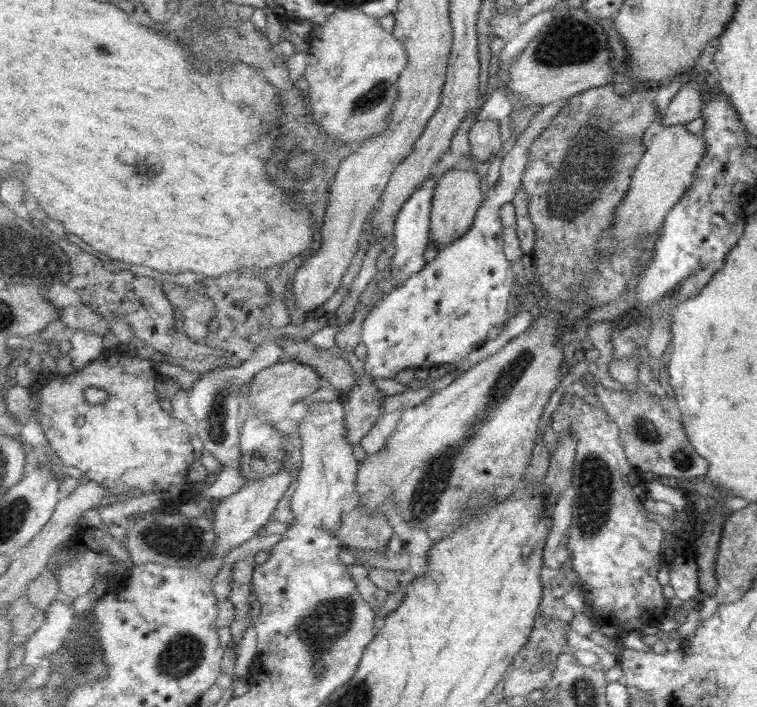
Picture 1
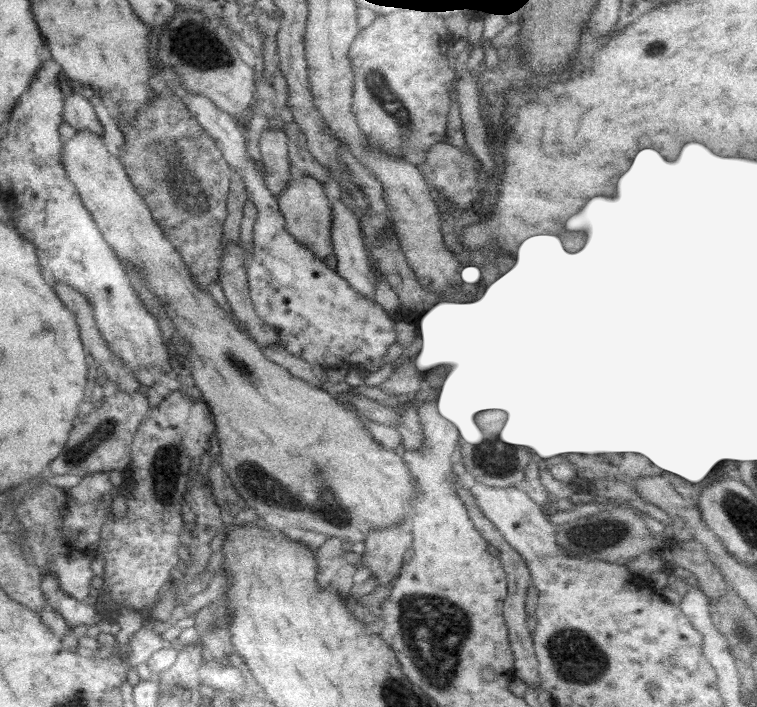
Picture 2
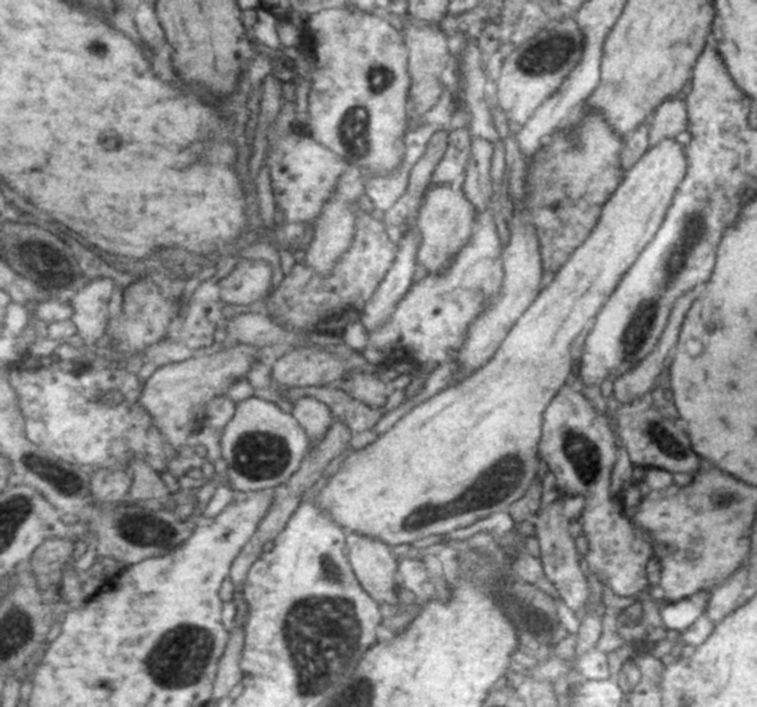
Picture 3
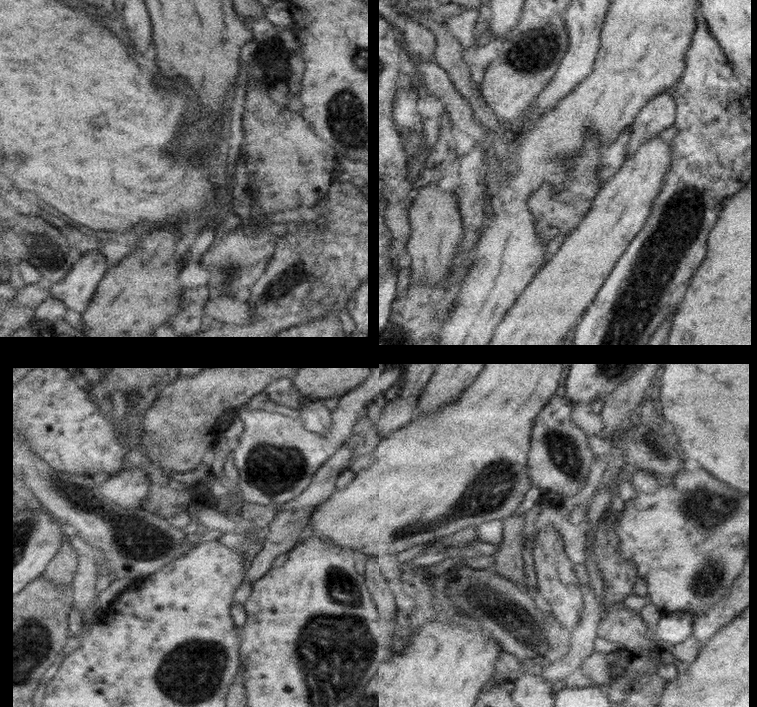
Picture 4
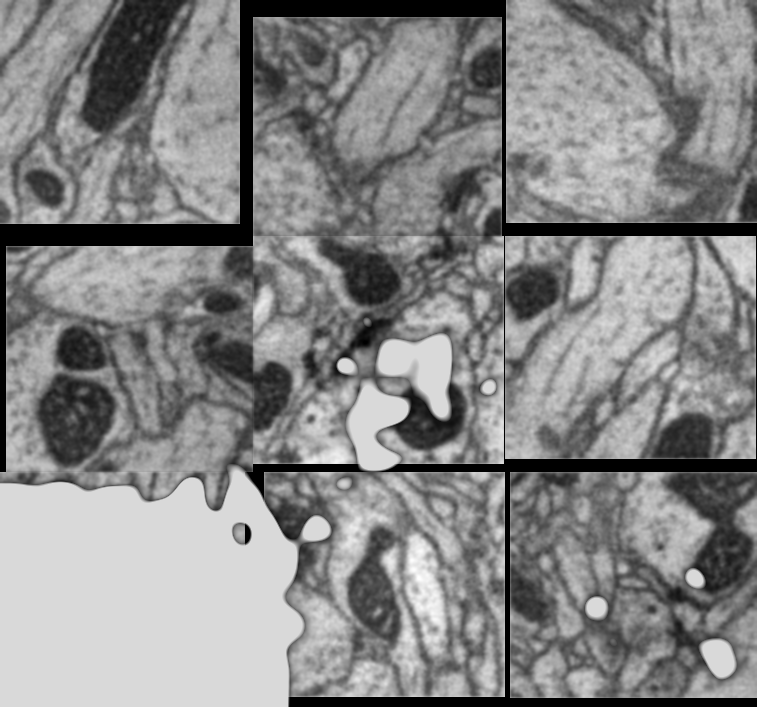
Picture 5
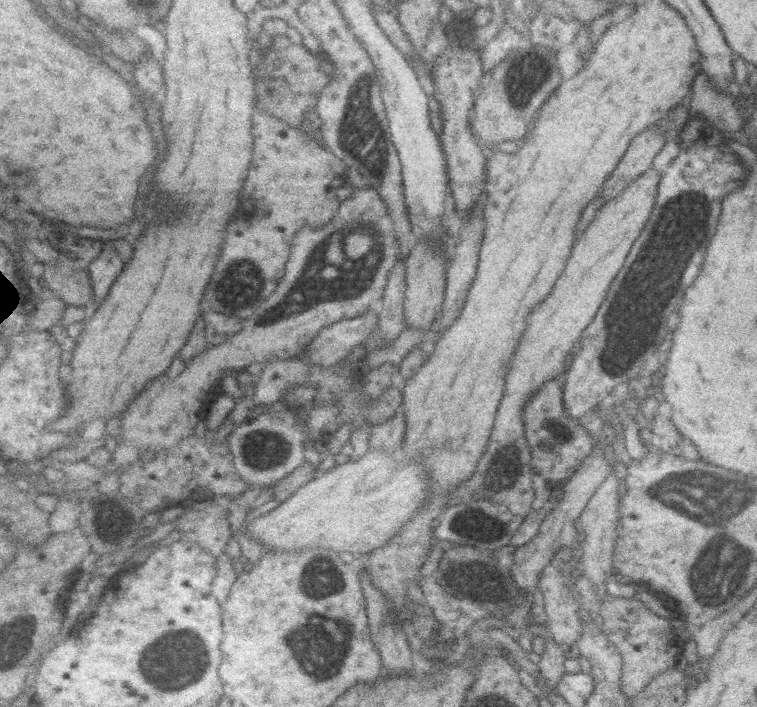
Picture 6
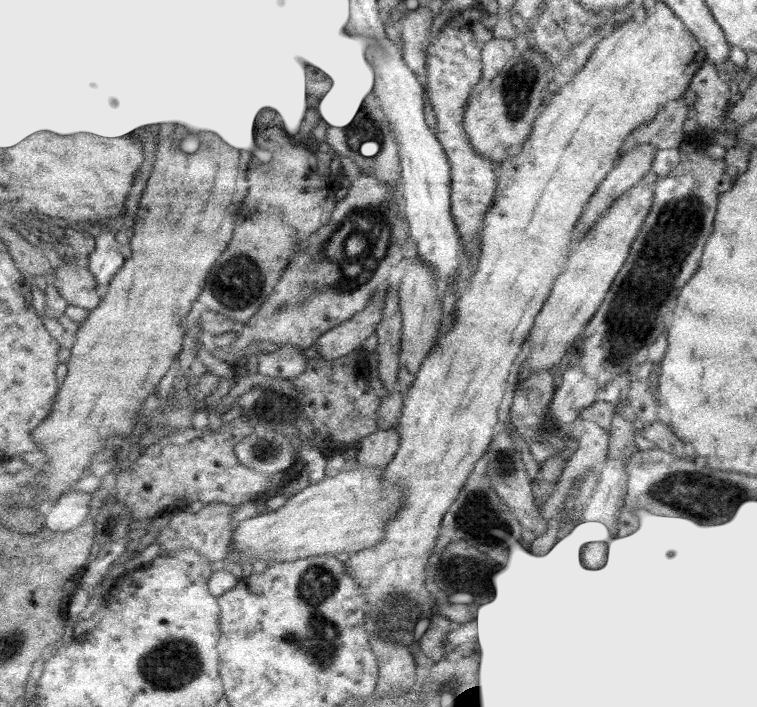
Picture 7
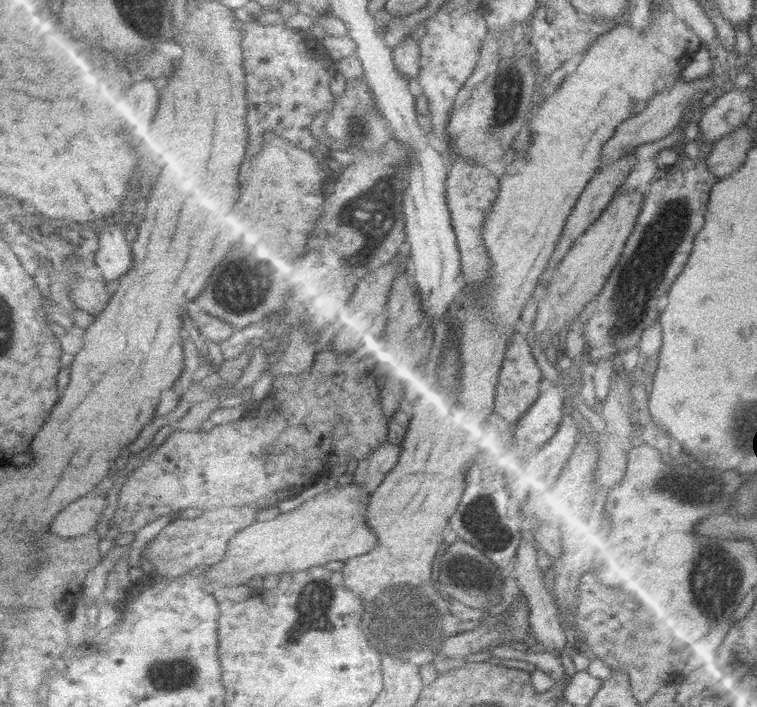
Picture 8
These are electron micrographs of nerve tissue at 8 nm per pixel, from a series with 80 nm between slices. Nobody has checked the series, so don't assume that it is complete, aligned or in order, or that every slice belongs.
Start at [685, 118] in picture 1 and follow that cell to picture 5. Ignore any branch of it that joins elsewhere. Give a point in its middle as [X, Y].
[648, 365]

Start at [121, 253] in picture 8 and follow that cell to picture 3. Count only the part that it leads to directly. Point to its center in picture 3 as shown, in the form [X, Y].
[91, 314]

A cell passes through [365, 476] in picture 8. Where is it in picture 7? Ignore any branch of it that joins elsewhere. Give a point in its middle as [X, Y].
[379, 450]

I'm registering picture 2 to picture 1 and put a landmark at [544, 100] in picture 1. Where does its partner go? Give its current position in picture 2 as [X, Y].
[212, 100]

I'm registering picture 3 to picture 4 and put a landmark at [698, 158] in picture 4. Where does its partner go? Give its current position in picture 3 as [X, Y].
[705, 167]

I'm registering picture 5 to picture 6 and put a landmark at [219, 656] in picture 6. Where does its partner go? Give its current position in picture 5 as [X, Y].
[471, 412]

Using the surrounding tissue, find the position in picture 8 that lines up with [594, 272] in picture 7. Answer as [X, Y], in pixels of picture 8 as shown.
[589, 267]

